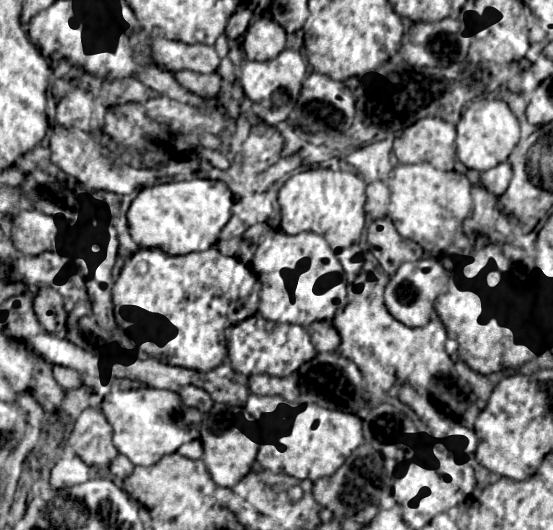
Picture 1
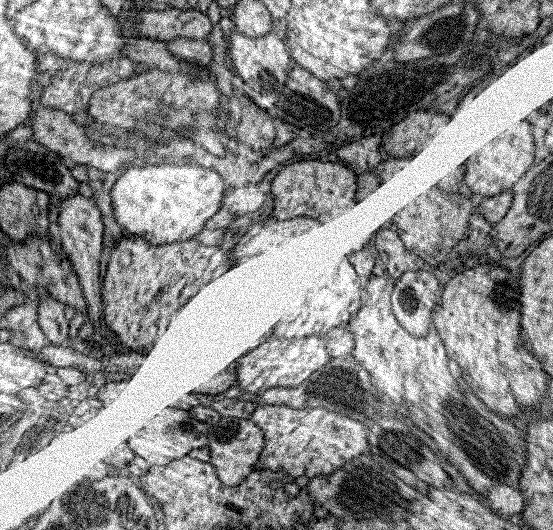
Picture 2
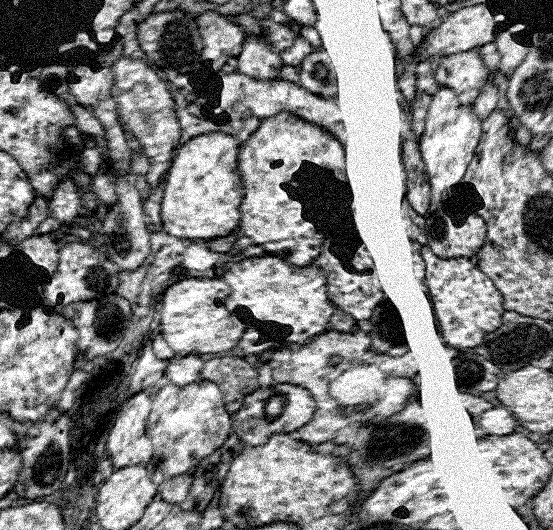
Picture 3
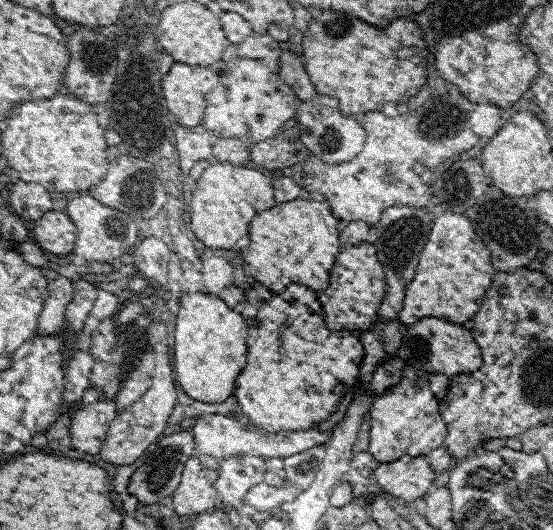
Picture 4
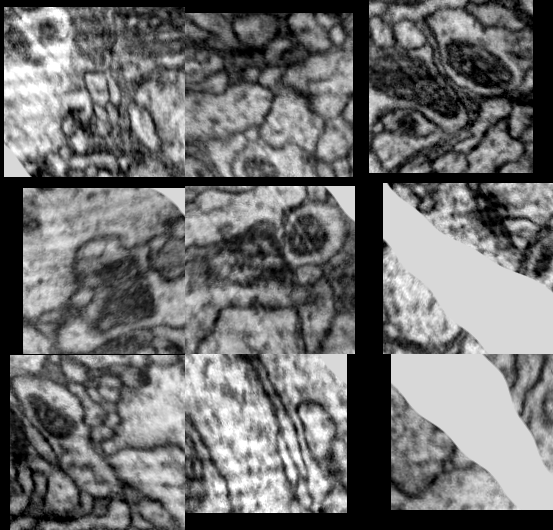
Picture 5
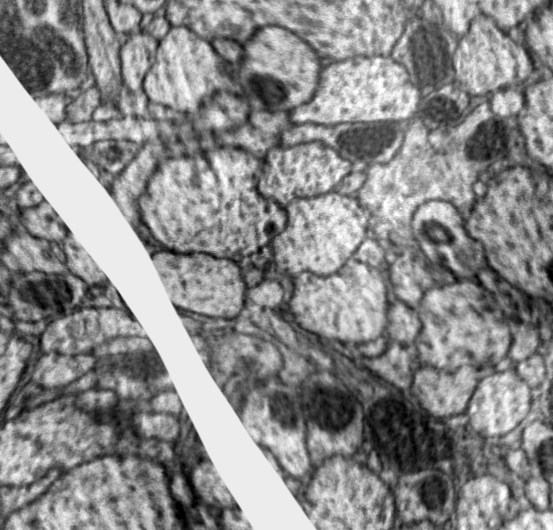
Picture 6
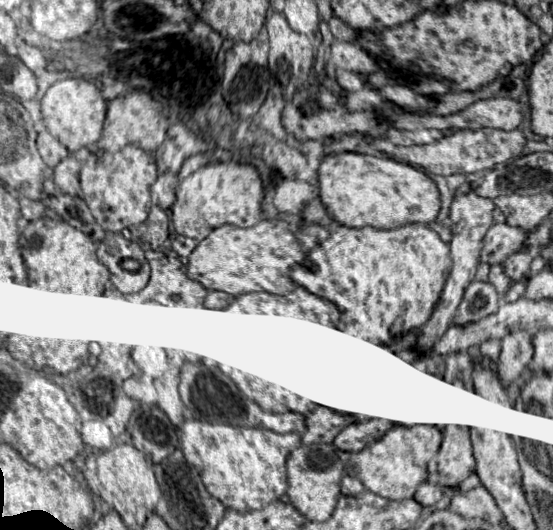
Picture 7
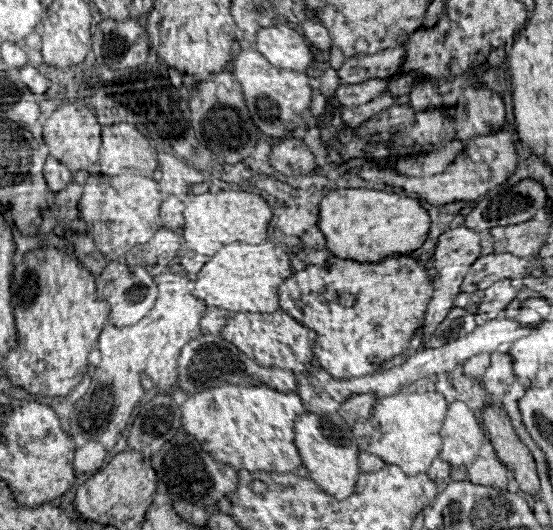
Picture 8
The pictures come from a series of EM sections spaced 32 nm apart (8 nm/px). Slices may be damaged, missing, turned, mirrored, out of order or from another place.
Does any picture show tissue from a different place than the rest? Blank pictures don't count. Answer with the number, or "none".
5

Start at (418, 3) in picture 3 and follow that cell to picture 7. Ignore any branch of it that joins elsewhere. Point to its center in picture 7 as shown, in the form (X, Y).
(517, 350)

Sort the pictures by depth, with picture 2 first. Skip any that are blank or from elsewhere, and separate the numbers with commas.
2, 1, 8, 4, 6, 7, 3

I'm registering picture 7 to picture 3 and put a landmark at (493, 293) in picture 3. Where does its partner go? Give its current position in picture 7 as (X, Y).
(245, 505)

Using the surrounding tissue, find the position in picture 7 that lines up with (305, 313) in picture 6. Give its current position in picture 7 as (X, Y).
(249, 184)

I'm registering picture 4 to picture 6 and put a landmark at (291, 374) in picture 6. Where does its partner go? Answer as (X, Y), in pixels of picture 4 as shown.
(148, 228)

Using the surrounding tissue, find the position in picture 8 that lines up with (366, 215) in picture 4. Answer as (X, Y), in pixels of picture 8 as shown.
(195, 327)

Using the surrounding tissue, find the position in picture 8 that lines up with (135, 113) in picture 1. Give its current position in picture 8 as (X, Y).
(425, 118)

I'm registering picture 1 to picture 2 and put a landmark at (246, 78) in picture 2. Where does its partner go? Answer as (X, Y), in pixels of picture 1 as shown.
(256, 100)

